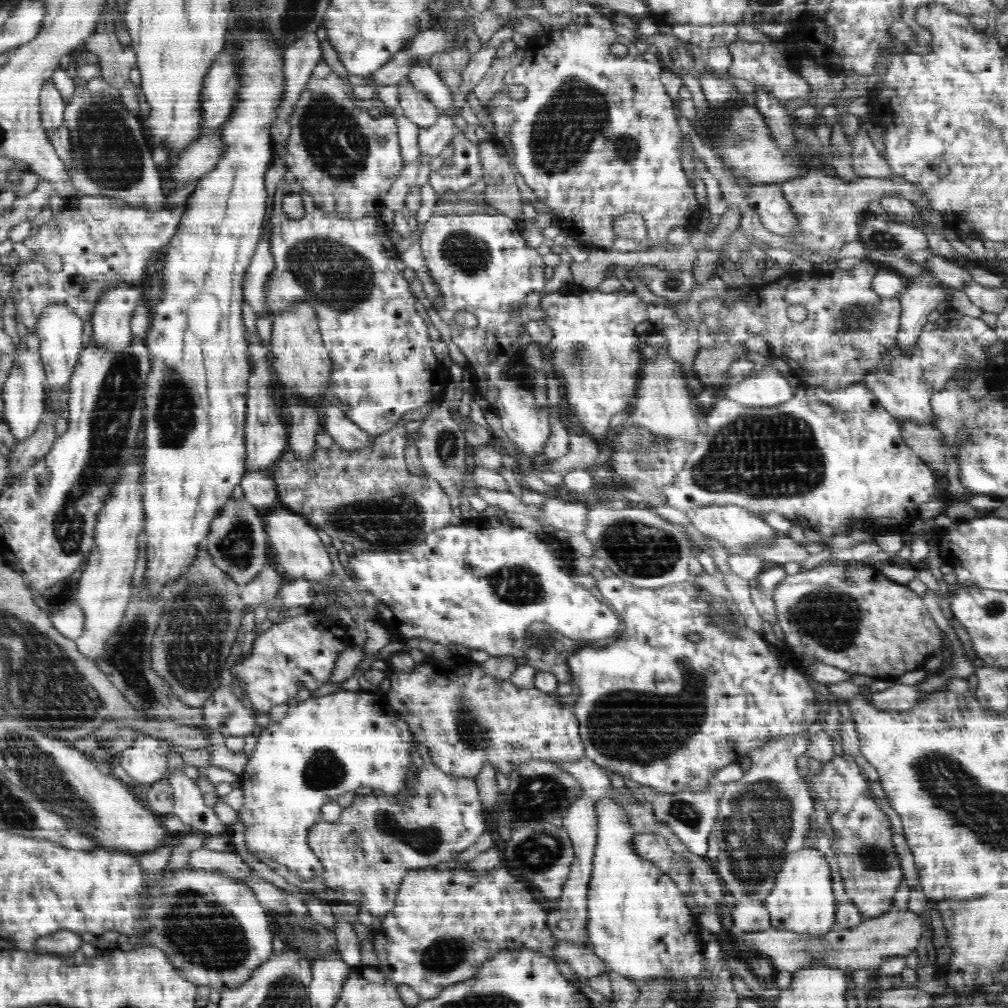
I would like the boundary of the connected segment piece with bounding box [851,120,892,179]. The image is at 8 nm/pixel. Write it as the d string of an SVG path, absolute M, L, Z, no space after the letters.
M860 120L858 132L853 140L852 168L858 179L862 178L892 178L890 165L880 155L873 145L870 135L864 127L864 120Z

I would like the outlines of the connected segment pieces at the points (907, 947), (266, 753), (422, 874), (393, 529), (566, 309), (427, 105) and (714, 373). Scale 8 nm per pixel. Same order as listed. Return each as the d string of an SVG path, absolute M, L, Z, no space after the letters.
M896 909L887 912L884 916L877 918L865 918L859 925L852 930L829 930L823 935L816 936L812 933L796 933L784 929L769 929L742 933L742 938L738 940L735 950L742 956L748 951L760 953L764 958L768 958L770 964L780 972L787 970L794 973L802 968L812 967L812 964L821 964L828 968L838 970L876 969L880 966L880 958L905 956L908 952L914 952L922 932L926 932L924 920L910 911L910 909Z
M364 690L333 692L325 696L314 697L305 701L299 702L297 706L288 707L288 710L280 721L271 721L266 728L262 728L261 733L257 736L257 745L252 754L248 757L248 762L245 766L245 771L240 774L241 789L243 790L244 806L242 810L238 811L239 818L242 818L242 824L246 826L246 846L250 850L250 854L256 856L272 856L274 860L281 865L287 867L300 880L310 880L315 877L322 876L324 872L324 865L318 859L316 853L312 852L310 845L308 845L308 830L314 824L323 819L321 808L330 802L338 801L338 798L350 790L356 790L361 786L369 786L376 791L384 791L395 795L400 792L407 785L408 768L410 763L417 761L415 748L412 746L414 736L405 720L399 717L399 714L392 708L392 705L387 699L382 700L374 693Z
M437 866L410 869L397 888L393 909L382 917L383 923L373 938L378 967L388 979L408 984L422 1000L431 1000L437 998L444 987L472 979L482 964L500 952L527 949L552 958L557 938L547 925L549 911L543 903L537 890L514 876L506 866L496 866L476 875L461 866L446 870L439 870Z
M398 424L394 428L372 437L371 444L356 448L355 451L346 451L346 449L340 447L336 442L328 450L324 450L324 448L312 448L312 458L310 460L296 459L296 452L287 449L277 460L277 463L272 466L273 469L270 469L270 475L274 478L274 484L276 485L279 502L282 502L282 506L288 506L296 515L301 515L310 526L324 530L331 539L351 544L355 550L402 552L402 550L409 549L417 543L422 544L426 536L430 535L434 530L443 528L446 524L451 524L450 519L452 519L453 508L450 506L450 497L444 492L444 489L437 480L434 480L430 476L418 477L408 471L406 460L404 459L404 447L409 440L408 436L409 433L406 431L404 425Z
M561 289L556 292L545 294L539 305L546 311L542 320L544 325L549 326L553 332L549 343L552 363L556 377L566 387L566 397L570 409L578 416L582 428L586 434L598 439L606 437L610 432L610 420L614 414L618 414L628 404L634 403L635 390L639 381L639 370L644 359L640 357L640 347L645 342L646 335L661 327L670 327L681 323L676 308L671 305L646 304L635 293L625 292L602 292L598 289L591 291L572 292Z
M407 78L400 80L400 114L406 116L421 129L432 127L439 122L441 113L428 101L420 90L415 89Z
M732 341L716 348L704 348L696 354L693 361L695 376L703 386L708 384L727 385L728 378L730 378L728 375L730 364L745 352L748 352L746 344L732 344Z

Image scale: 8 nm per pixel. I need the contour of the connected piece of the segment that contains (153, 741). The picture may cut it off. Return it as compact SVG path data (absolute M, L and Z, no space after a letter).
M138 735L133 746L120 753L117 765L137 784L158 782L167 776L168 743L166 739Z

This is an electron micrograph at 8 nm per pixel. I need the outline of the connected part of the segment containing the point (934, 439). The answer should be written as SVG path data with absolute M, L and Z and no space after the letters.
M899 421L899 425L910 449L914 449L919 457L931 468L932 471L947 473L943 460L947 455L943 438L939 430L932 425L918 425L910 421Z

